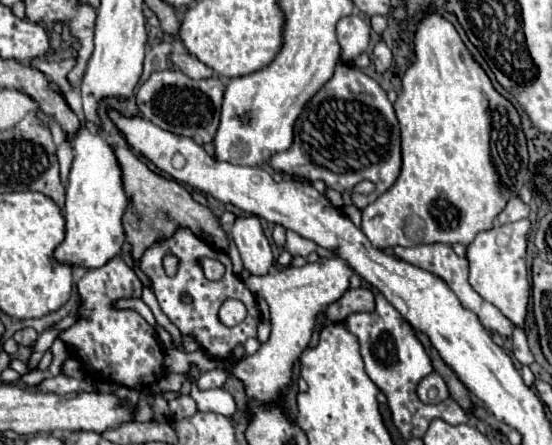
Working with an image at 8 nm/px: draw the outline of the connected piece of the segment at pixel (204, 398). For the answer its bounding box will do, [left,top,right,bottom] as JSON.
[189,364,237,424]

